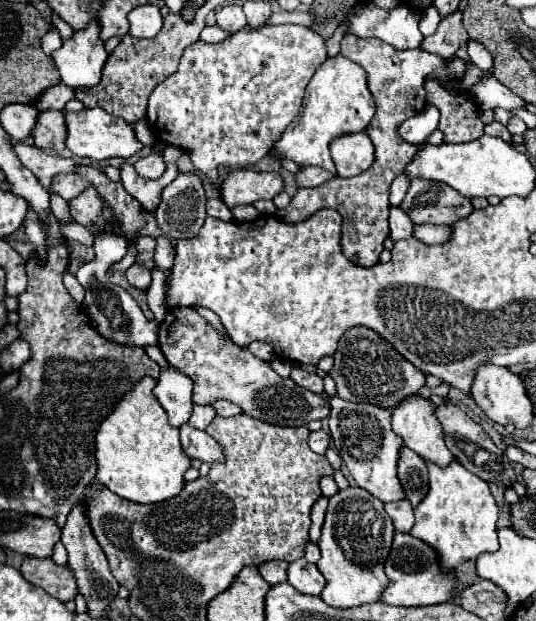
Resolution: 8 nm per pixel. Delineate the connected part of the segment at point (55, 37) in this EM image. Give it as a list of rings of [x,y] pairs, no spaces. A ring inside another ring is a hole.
[[[54,26],[42,37],[40,42],[43,51],[48,55],[59,49],[62,45],[61,36]]]

